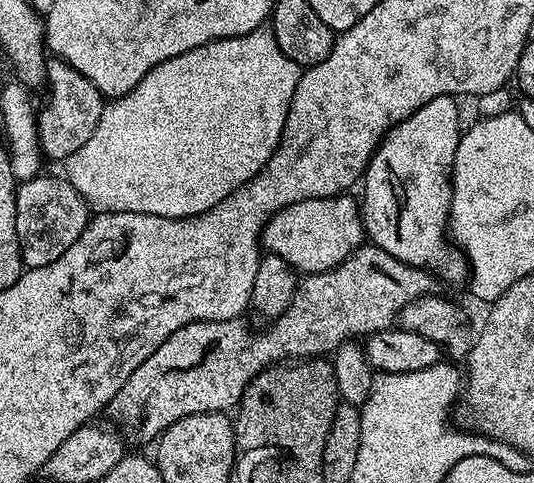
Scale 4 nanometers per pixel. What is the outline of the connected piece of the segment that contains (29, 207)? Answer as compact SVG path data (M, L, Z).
M39 175L29 181L19 182L16 190L16 234L20 244L20 257L27 268L46 267L46 263L54 263L54 259L58 259L58 255L62 255L62 251L66 251L66 247L70 247L70 243L74 243L74 239L82 235L89 220L90 206L82 199L82 195L78 195L78 191L74 191L72 184L63 176Z

